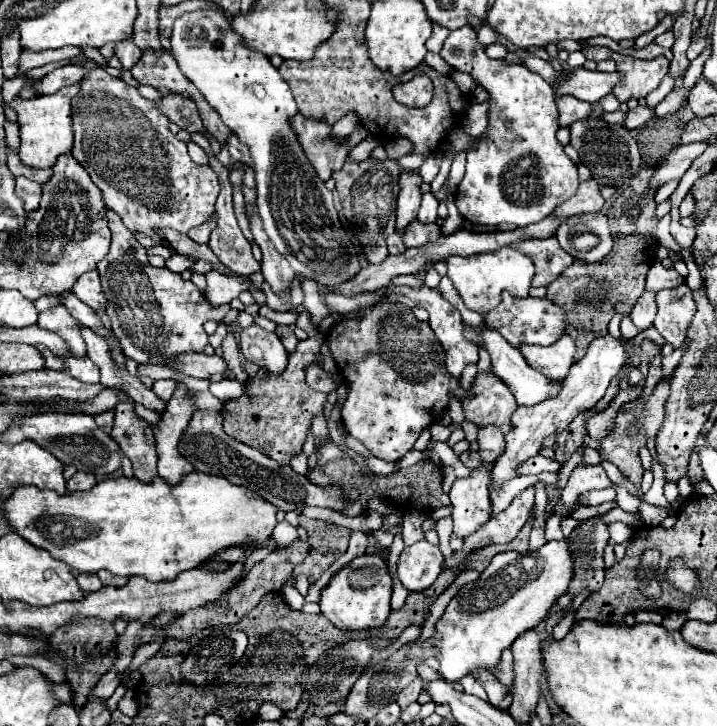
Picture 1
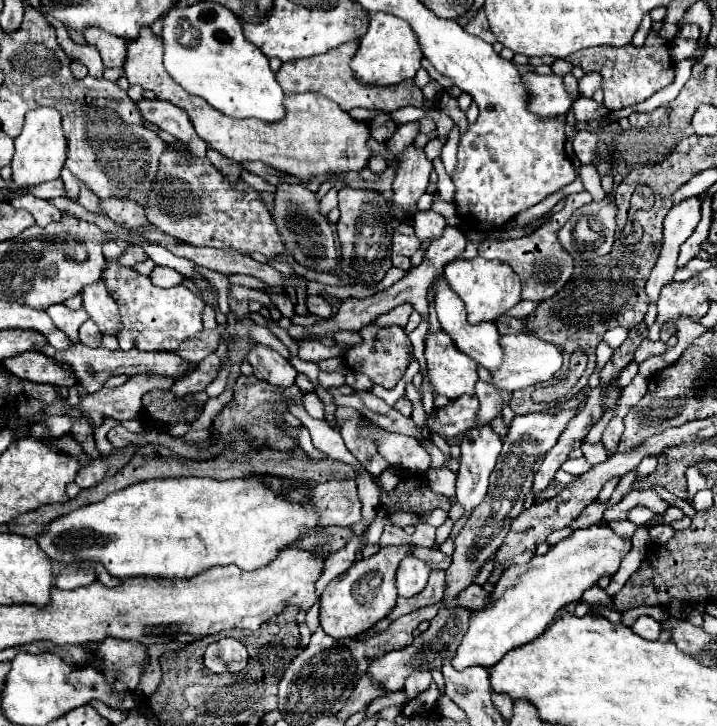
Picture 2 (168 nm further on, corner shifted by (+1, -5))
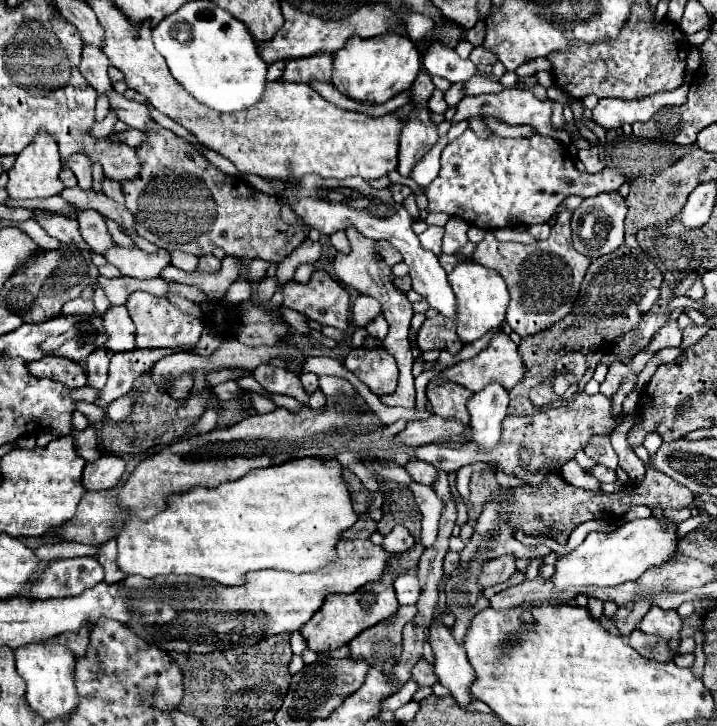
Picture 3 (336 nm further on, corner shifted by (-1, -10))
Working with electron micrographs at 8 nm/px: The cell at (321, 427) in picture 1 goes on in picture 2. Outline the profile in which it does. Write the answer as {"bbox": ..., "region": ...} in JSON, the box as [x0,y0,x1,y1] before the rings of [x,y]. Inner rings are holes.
{"bbox":[303,393,325,419],"region":[[[305,393],[303,395],[303,403],[305,403],[305,411],[315,417],[315,419],[325,419],[325,411],[323,411],[323,403],[315,393]]]}

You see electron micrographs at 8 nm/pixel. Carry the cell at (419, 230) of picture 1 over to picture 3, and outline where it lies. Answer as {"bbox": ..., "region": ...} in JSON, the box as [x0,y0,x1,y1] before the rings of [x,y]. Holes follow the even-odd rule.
{"bbox":[375,242,401,266],"region":[[[377,242],[375,246],[377,246],[377,248],[375,248],[377,254],[383,258],[383,262],[385,262],[387,266],[395,266],[397,262],[401,262],[401,254],[399,254],[389,242]]]}

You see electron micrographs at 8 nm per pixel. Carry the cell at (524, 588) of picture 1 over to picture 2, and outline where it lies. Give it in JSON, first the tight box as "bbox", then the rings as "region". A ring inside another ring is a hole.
{"bbox":[451,525,631,671],"region":[[[591,525],[587,529],[575,529],[571,537],[561,539],[557,545],[549,547],[545,555],[535,555],[529,563],[509,565],[491,597],[483,609],[473,609],[469,619],[469,629],[451,659],[457,671],[471,665],[493,667],[511,649],[517,649],[533,639],[537,639],[545,627],[555,619],[561,607],[577,603],[589,587],[597,583],[603,575],[613,575],[619,569],[621,559],[629,553],[631,541],[613,533],[609,525]]]}

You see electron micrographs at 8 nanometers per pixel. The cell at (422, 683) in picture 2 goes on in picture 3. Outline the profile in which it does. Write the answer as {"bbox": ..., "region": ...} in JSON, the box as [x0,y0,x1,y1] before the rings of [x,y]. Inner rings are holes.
{"bbox":[413,658,437,686],"region":[[[421,658],[415,666],[413,666],[413,680],[419,686],[433,686],[437,682],[437,676],[433,672],[433,664],[427,662],[425,658]]]}

